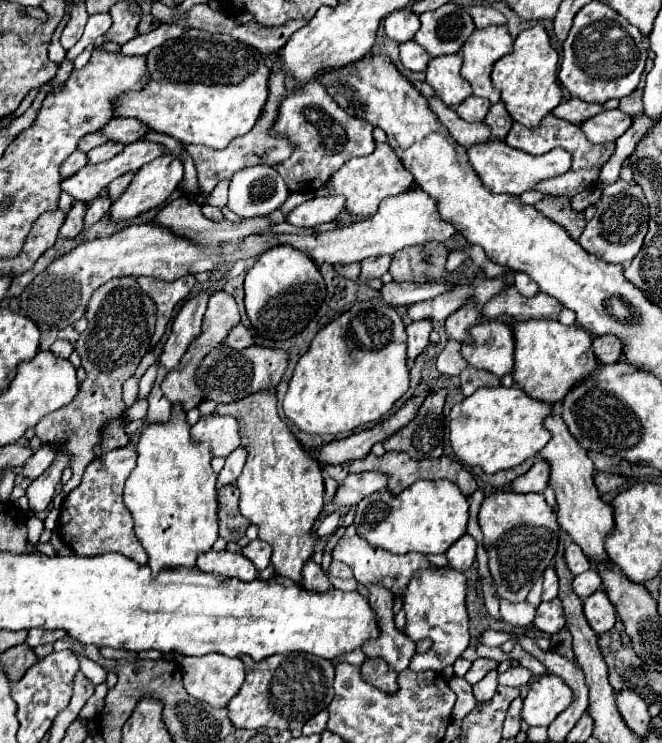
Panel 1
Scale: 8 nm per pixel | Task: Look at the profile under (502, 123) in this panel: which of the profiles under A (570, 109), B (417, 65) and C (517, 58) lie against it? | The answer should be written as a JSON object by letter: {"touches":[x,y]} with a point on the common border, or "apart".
{"A":"apart","B":"apart","C":{"touches":[506,110]}}

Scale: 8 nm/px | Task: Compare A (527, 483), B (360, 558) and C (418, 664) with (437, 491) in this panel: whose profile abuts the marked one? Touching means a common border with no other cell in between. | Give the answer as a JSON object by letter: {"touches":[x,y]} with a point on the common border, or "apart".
{"A":"apart","B":{"touches":[387,549]},"C":{"touches":[456,569]}}

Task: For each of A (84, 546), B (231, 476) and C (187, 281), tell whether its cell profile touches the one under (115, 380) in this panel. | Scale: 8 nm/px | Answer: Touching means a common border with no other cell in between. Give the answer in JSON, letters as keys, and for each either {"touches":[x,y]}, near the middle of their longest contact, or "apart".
{"A":{"touches":[82,476]},"B":"apart","C":{"touches":[154,303]}}

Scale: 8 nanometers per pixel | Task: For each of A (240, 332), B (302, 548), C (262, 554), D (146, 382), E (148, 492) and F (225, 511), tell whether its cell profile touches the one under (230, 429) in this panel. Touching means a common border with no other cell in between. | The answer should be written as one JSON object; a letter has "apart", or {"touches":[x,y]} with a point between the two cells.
{"A":"apart","B":{"touches":[236,419]},"C":"apart","D":"apart","E":{"touches":[201,441]},"F":"apart"}

